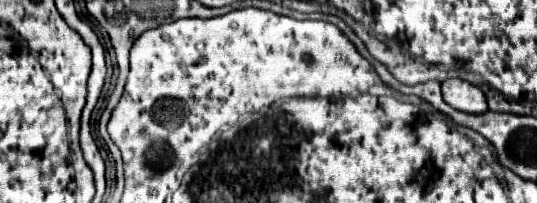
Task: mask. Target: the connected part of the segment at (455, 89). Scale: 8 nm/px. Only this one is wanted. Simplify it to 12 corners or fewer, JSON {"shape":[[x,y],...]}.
{"shape":[[463,79],[441,83],[443,99],[465,113],[485,113],[479,87]]}

